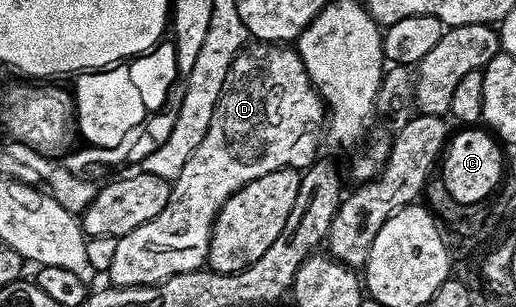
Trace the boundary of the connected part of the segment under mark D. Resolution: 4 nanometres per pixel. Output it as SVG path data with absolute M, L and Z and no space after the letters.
M249 42L243 51L236 54L234 61L230 65L230 73L226 73L226 82L222 84L222 93L218 93L218 105L214 105L214 117L210 117L210 129L206 129L206 137L202 137L198 149L194 149L194 153L190 153L190 161L186 161L186 165L182 165L182 173L178 173L178 177L172 183L170 201L166 201L166 209L162 209L162 213L158 213L158 217L138 225L138 229L134 229L130 233L117 238L116 248L114 249L114 261L110 261L110 269L106 272L106 279L109 279L107 282L114 287L150 286L153 283L166 281L167 278L174 277L175 274L201 270L205 266L208 257L208 242L212 236L212 223L216 219L216 214L222 209L224 202L238 189L242 189L242 185L246 185L266 173L277 171L283 167L294 167L297 169L311 167L318 159L316 150L320 147L322 128L325 123L326 104L310 81L310 77L302 65L300 55L296 52L295 46L282 43Z

